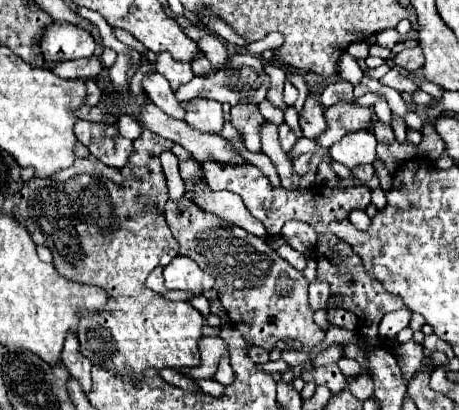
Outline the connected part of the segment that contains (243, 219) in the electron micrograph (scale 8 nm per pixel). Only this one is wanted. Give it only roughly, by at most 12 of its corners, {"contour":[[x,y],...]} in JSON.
{"contour":[[203,182],[193,202],[205,212],[267,238],[233,192],[209,190]]}

